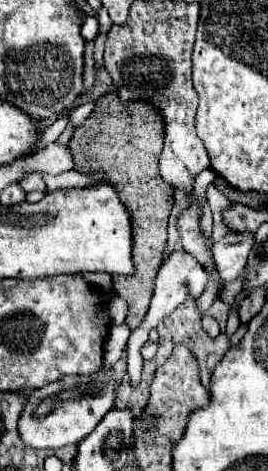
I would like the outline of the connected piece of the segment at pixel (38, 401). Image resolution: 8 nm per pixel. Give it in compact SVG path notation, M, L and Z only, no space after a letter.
M99 367L93 375L65 375L65 383L49 383L33 391L19 419L19 433L25 445L33 449L59 449L85 439L109 413L115 409L115 375L111 367Z

